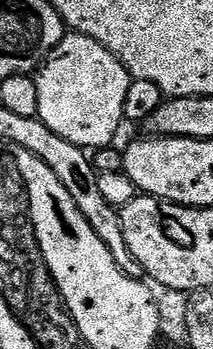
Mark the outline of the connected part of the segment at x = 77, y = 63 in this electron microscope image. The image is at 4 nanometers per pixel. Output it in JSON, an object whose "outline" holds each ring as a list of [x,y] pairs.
{"outline":[[[75,31],[65,32],[56,50],[38,70],[39,119],[54,135],[70,139],[79,149],[109,148],[120,125],[125,124],[126,95],[132,80],[127,67],[102,43]]]}

